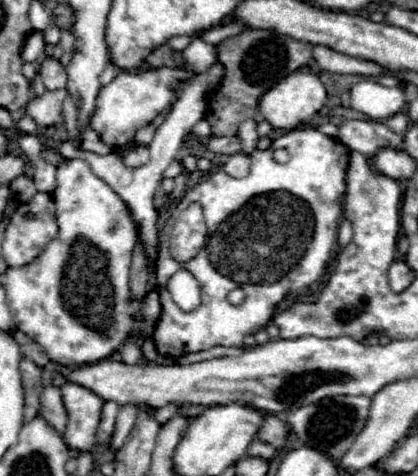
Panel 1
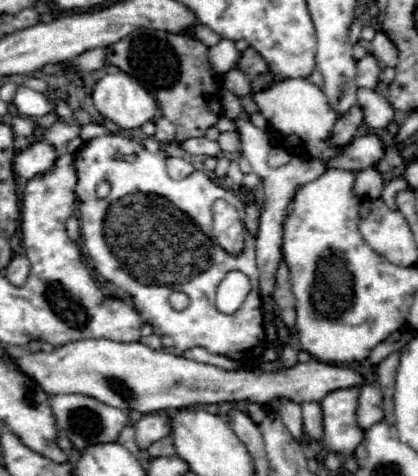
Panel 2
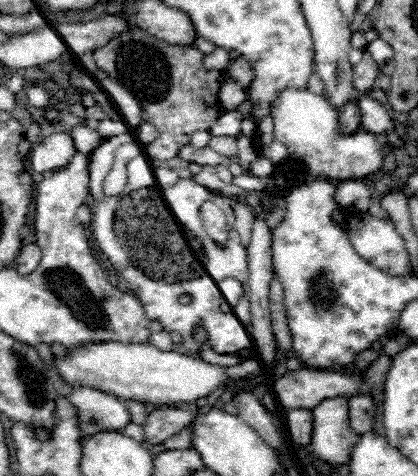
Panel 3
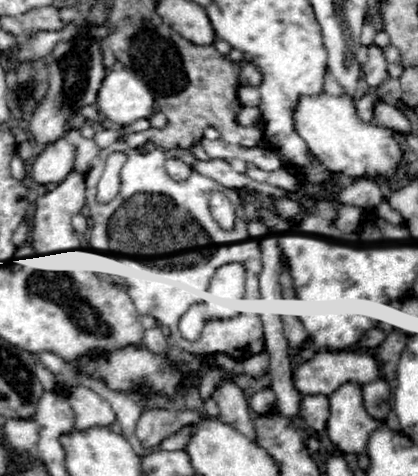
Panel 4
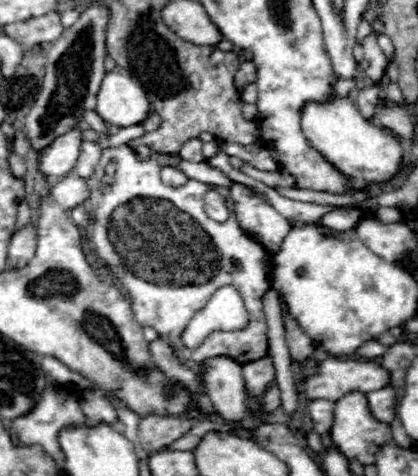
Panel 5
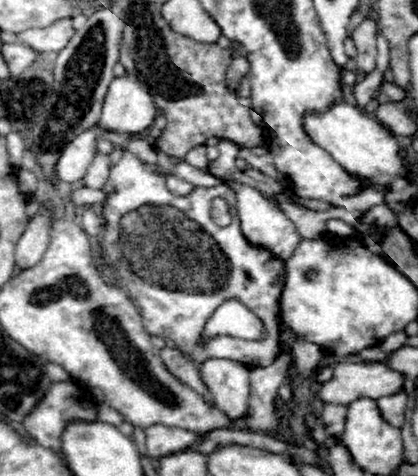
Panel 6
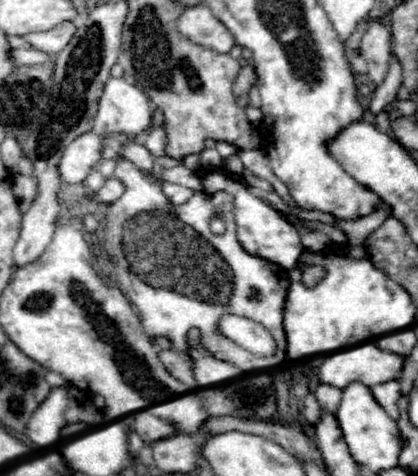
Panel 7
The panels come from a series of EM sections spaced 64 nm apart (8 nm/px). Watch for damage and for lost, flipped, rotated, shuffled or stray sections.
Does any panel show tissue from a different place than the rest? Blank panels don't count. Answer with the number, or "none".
none

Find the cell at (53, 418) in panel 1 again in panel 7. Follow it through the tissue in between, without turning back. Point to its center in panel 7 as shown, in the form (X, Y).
(388, 396)

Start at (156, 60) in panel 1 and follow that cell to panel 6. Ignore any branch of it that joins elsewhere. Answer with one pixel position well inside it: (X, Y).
(240, 66)

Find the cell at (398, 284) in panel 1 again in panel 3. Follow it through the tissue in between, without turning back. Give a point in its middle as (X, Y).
(29, 258)

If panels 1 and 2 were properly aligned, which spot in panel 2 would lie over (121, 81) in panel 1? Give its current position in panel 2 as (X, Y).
(296, 81)

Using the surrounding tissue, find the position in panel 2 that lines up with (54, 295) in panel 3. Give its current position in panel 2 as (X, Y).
(45, 300)

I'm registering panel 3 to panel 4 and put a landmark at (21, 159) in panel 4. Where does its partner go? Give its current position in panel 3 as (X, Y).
(27, 146)

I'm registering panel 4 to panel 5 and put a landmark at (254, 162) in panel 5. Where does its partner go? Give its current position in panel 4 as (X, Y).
(257, 162)

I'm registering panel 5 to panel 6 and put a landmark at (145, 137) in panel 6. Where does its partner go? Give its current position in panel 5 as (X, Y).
(138, 131)

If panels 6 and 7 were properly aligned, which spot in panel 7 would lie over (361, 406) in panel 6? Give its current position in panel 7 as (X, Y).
(350, 391)

